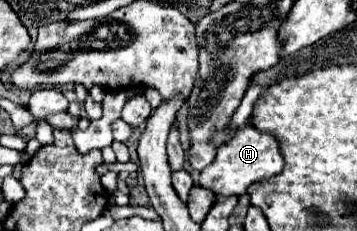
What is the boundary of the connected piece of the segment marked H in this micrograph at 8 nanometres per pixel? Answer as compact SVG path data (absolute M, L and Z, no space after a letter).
M249 124L241 130L237 130L229 142L219 146L215 162L199 174L199 186L207 188L219 196L245 194L245 190L255 180L271 178L271 176L279 174L281 168L283 168L283 156L279 150L279 142L273 142L273 138L269 134L263 134Z

